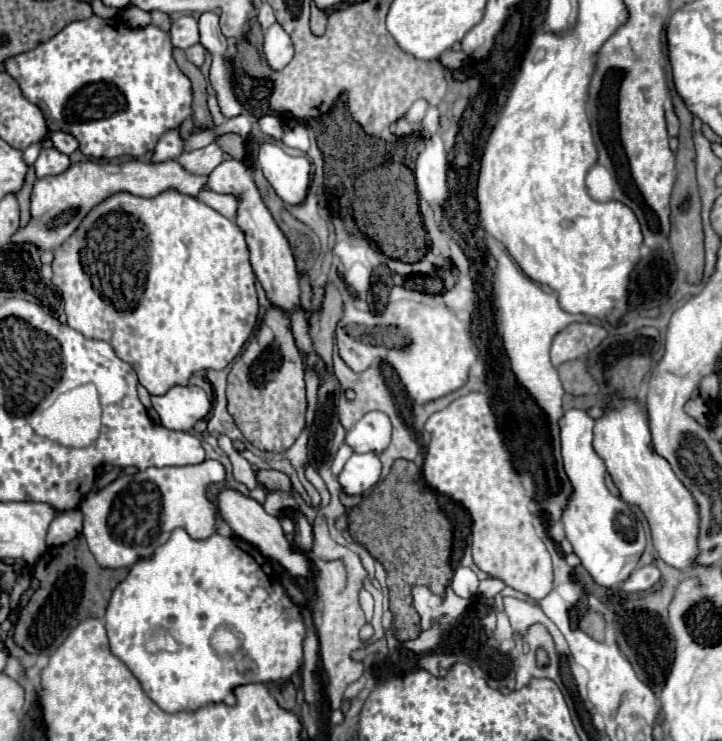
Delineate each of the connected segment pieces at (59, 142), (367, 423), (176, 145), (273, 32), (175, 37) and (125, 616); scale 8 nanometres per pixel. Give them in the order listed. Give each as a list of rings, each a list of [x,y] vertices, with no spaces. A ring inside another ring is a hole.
[[[61,131],[51,133],[51,141],[53,141],[55,149],[61,151],[61,153],[65,153],[65,155],[71,155],[71,153],[79,147],[73,135],[69,135],[69,133],[61,133]]]
[[[381,411],[367,413],[357,421],[345,435],[345,443],[355,449],[355,453],[375,453],[381,455],[391,443],[391,421]]]
[[[171,129],[159,139],[151,161],[161,163],[161,161],[167,161],[167,159],[177,159],[181,155],[181,147],[183,147],[183,141],[179,139],[179,131]]]
[[[279,23],[271,25],[265,31],[263,53],[267,63],[273,71],[281,71],[293,59],[293,43],[291,37],[283,31]]]
[[[181,15],[171,25],[171,41],[179,49],[189,49],[191,45],[199,43],[199,31],[197,31],[197,19],[191,15]]]
[[[175,529],[171,539],[155,549],[153,557],[141,557],[131,567],[129,575],[117,585],[107,605],[105,627],[111,653],[127,665],[127,669],[141,683],[143,691],[167,713],[195,711],[207,703],[235,705],[237,687],[247,683],[269,683],[281,687],[303,669],[303,641],[307,637],[303,611],[291,601],[275,569],[259,553],[259,549],[239,537],[223,537],[215,533],[209,539],[195,541],[183,529]],[[225,625],[239,633],[241,647],[237,651],[237,659],[233,657],[219,661],[219,655],[215,655],[211,645],[211,637],[217,627]],[[159,633],[167,633],[177,639],[181,649],[177,653],[149,655],[143,649],[143,643]]]

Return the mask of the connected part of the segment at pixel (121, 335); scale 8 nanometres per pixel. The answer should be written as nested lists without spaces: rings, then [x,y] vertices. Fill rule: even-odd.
[[[167,189],[159,193],[153,199],[137,197],[131,193],[115,193],[97,207],[89,211],[89,215],[81,221],[77,231],[61,245],[55,249],[55,259],[53,259],[53,283],[57,285],[59,291],[63,291],[63,305],[67,313],[67,323],[69,327],[77,329],[85,337],[91,339],[103,339],[113,345],[115,353],[119,359],[131,363],[131,367],[139,375],[139,383],[151,393],[151,395],[163,395],[167,393],[173,385],[187,385],[189,377],[195,371],[201,369],[225,369],[235,355],[241,351],[245,341],[252,335],[258,320],[259,303],[255,286],[253,269],[249,263],[249,249],[245,245],[245,235],[239,229],[239,225],[223,215],[219,215],[215,209],[207,207],[203,201],[197,201],[195,197],[183,195],[175,189]]]

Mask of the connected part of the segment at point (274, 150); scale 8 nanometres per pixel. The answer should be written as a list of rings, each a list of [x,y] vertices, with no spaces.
[[[261,143],[257,163],[261,165],[265,179],[287,205],[305,201],[311,181],[311,163],[307,157],[293,157],[275,143]]]

